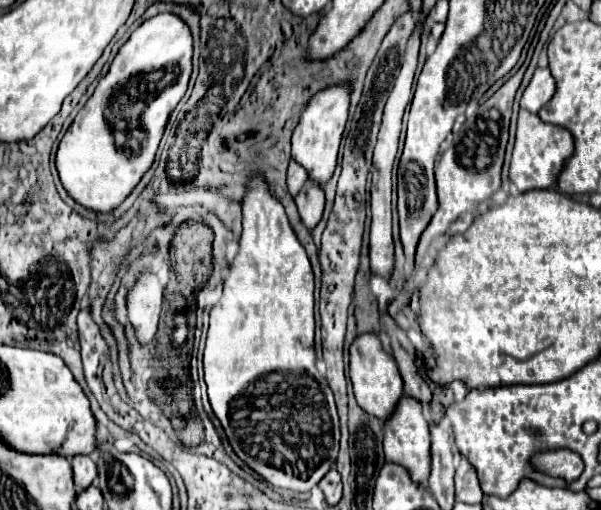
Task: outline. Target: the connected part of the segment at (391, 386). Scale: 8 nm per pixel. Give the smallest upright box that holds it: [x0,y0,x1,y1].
[350,332,404,420]

